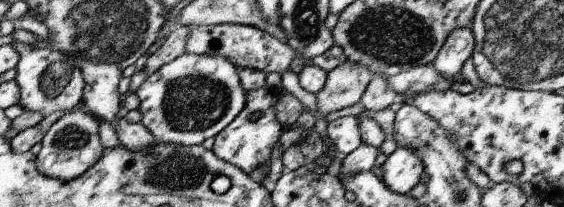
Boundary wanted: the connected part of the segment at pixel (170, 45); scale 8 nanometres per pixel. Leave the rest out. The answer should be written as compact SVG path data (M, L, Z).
M178 25L165 39L162 46L150 57L147 58L142 73L152 75L164 64L174 61L178 56L185 53L185 43L189 34L189 27Z

